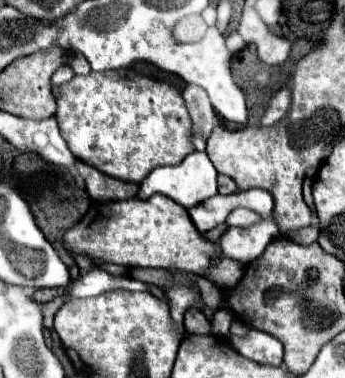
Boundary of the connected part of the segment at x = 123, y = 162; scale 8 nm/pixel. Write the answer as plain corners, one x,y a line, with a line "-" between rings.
131,68
107,70
107,72
91,70
85,76
73,76
73,80
59,86
55,118
59,124
61,136
65,138
69,150
73,150
77,160
123,182
139,184
147,178
151,170
159,166
175,166
195,150
193,138
191,138
193,124
179,88
167,82
149,78
145,74
139,74

